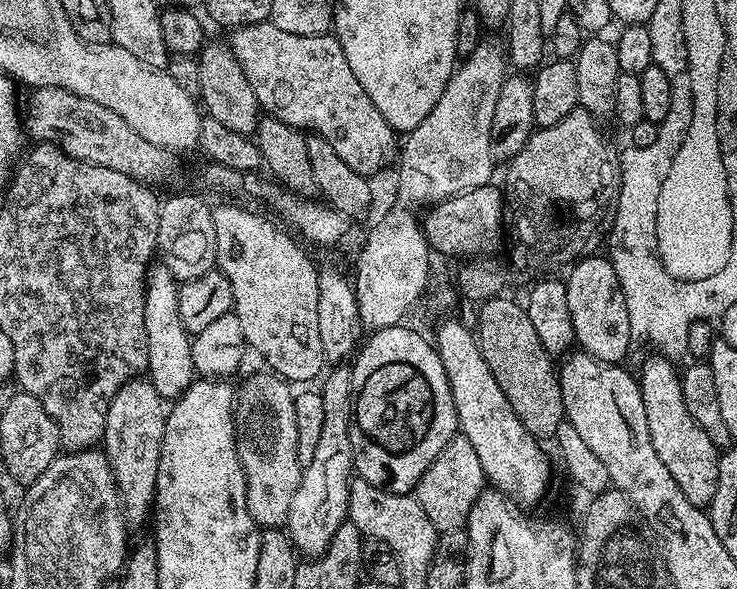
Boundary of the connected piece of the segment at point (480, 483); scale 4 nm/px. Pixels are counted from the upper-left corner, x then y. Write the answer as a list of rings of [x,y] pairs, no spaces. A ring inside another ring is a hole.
[[[459,434],[452,437],[452,441],[434,458],[434,462],[422,474],[414,489],[416,501],[426,510],[426,518],[434,522],[434,526],[441,533],[451,528],[463,529],[468,523],[468,515],[474,502],[486,491],[486,477],[482,470],[482,462],[478,462],[478,454],[474,446],[464,436]]]

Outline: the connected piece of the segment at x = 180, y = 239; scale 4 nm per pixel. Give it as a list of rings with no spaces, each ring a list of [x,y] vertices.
[[[188,192],[165,199],[160,205],[156,246],[159,263],[166,266],[177,282],[202,278],[202,274],[213,271],[216,268],[216,231],[210,204]]]

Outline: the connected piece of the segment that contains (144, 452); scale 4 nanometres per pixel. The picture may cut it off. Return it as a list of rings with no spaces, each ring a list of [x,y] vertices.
[[[147,378],[127,380],[114,394],[110,410],[106,414],[102,451],[116,479],[120,502],[124,505],[124,518],[129,525],[149,519],[156,498],[158,462],[162,454],[162,438],[166,434],[166,400],[154,390]]]

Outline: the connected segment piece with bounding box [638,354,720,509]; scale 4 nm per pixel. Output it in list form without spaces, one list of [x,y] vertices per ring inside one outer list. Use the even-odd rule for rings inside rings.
[[[651,354],[644,360],[644,365],[638,371],[640,381],[640,393],[642,394],[642,406],[646,406],[646,426],[650,426],[650,442],[654,442],[654,454],[662,458],[662,466],[670,470],[670,478],[678,482],[678,490],[686,494],[686,502],[690,502],[695,508],[707,509],[714,498],[714,490],[718,490],[718,462],[720,452],[710,442],[710,434],[690,418],[690,410],[686,410],[686,398],[682,398],[682,386],[680,385],[680,372],[675,369],[673,361],[667,356]]]

